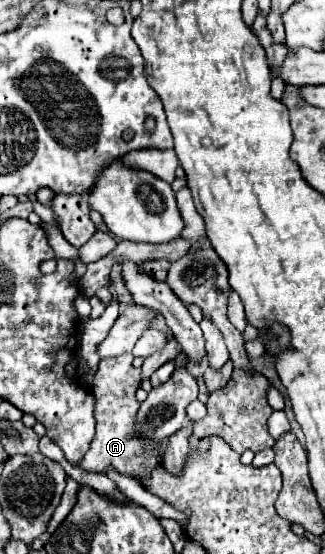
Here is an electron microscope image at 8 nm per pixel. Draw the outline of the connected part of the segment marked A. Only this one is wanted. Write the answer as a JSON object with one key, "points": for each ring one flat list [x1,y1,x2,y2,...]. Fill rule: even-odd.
{"points":[[120,354,114,358,102,358,98,364,92,384,92,392,96,396,96,436,90,450,80,460,80,468,94,474,106,474,112,468,122,476,144,484,150,470,154,470,154,466,162,466,162,450,156,442,146,446,146,442,138,440,138,434,134,434,134,418,140,406,136,390,142,384,142,370,132,366,132,358,132,354]]}

